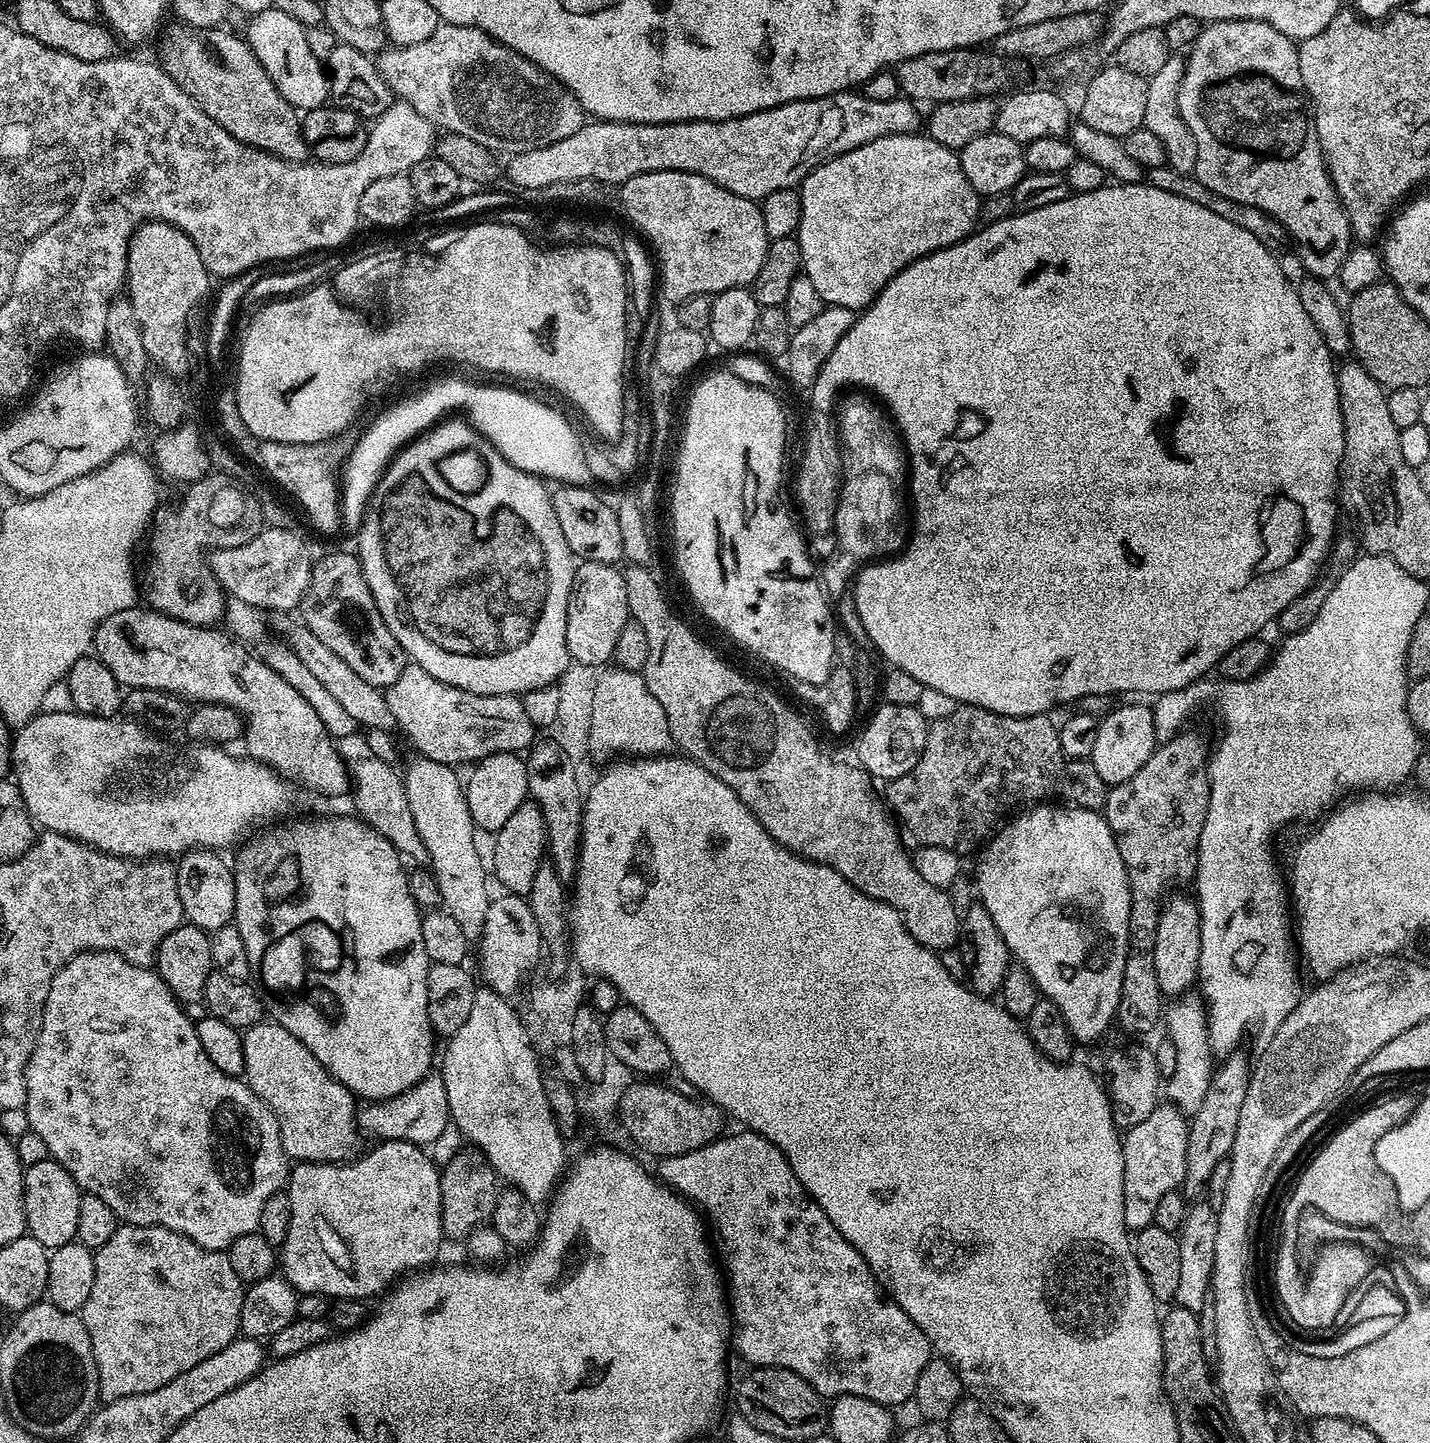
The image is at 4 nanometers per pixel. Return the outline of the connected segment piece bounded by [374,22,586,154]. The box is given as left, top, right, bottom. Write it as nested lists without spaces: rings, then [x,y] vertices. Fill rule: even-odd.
[[[442,22],[434,34],[430,34],[430,38],[405,48],[385,47],[383,52],[375,53],[374,61],[376,72],[384,79],[393,97],[414,106],[418,114],[431,120],[444,132],[474,138],[474,142],[482,142],[482,146],[497,154],[515,154],[551,146],[553,142],[562,142],[562,138],[570,138],[570,134],[586,123],[585,110],[569,88],[558,83],[522,54],[510,50],[477,28]]]

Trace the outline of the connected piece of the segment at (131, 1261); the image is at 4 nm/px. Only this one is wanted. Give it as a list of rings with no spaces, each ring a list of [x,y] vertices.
[[[121,1223],[116,1227],[111,1238],[106,1241],[106,1246],[95,1249],[94,1286],[90,1290],[90,1298],[86,1298],[84,1307],[78,1313],[90,1334],[90,1346],[94,1350],[94,1362],[100,1379],[100,1400],[107,1402],[123,1396],[146,1394],[150,1390],[158,1390],[158,1386],[166,1386],[166,1382],[174,1382],[178,1374],[186,1374],[186,1370],[198,1366],[198,1362],[206,1362],[210,1354],[218,1354],[218,1350],[230,1346],[233,1340],[241,1335],[240,1319],[245,1291],[244,1281],[238,1278],[238,1274],[234,1274],[234,1266],[230,1266],[227,1251],[203,1248],[174,1230],[166,1230],[158,1226]]]

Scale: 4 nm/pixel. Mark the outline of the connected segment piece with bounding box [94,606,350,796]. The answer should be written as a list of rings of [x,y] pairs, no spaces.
[[[144,606],[118,610],[118,614],[110,614],[98,626],[94,641],[94,655],[108,667],[110,674],[125,689],[153,688],[163,692],[172,692],[175,696],[183,696],[189,702],[200,704],[222,704],[230,706],[244,718],[244,735],[242,744],[248,747],[247,755],[273,768],[275,772],[289,781],[301,780],[308,788],[321,792],[324,796],[340,796],[349,791],[350,775],[344,760],[340,757],[334,737],[322,726],[322,718],[318,718],[314,706],[286,682],[259,655],[251,656],[249,649],[233,638],[227,631],[219,627],[200,627],[176,620],[161,612],[149,610]]]

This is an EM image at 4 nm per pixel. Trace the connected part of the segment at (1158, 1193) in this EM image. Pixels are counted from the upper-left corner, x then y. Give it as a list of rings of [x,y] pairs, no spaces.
[[[1164,1102],[1144,1122],[1123,1133],[1124,1213],[1129,1233],[1135,1234],[1149,1228],[1155,1221],[1158,1202],[1183,1185],[1189,1123],[1189,1117],[1176,1105]]]

